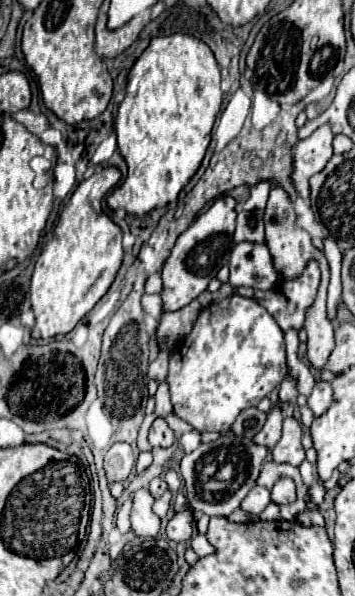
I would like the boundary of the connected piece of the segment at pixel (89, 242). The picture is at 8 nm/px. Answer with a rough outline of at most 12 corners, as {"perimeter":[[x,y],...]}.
{"perimeter":[[77,185],[31,277],[33,339],[65,335],[109,291],[123,231]]}

